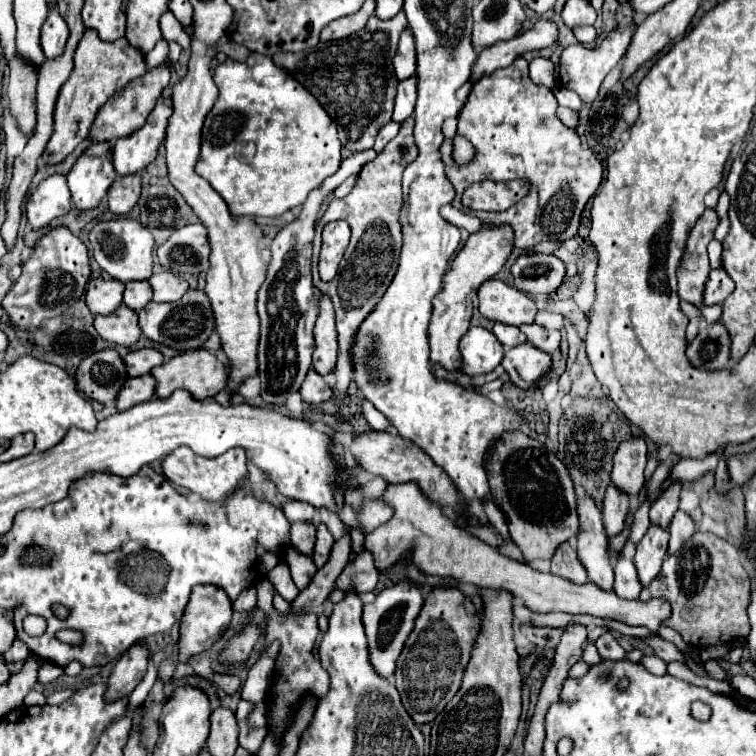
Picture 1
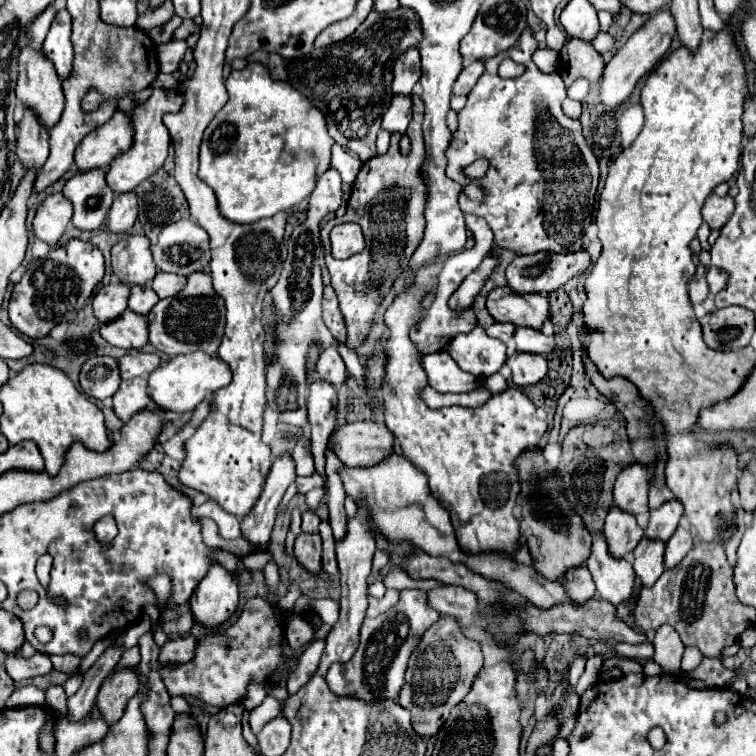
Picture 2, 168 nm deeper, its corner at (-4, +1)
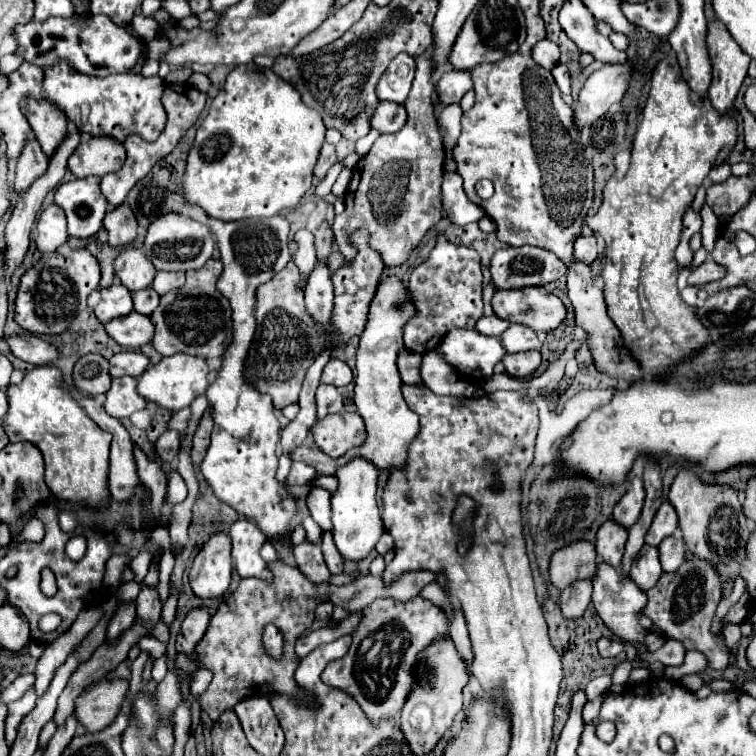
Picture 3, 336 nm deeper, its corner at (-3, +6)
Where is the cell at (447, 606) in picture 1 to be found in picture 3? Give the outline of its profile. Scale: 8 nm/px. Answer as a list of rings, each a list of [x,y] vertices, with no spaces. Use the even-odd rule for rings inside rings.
[[[439,639],[419,655],[419,661],[415,665],[413,675],[415,675],[415,687],[413,687],[405,707],[401,711],[401,731],[403,731],[403,737],[405,737],[413,755],[427,755],[439,743],[443,733],[451,727],[455,715],[461,711],[461,707],[463,707],[461,691],[467,685],[469,673],[467,673],[465,661],[459,657],[453,641],[451,639]],[[419,703],[425,703],[433,709],[433,725],[425,733],[415,731],[409,723],[409,715],[411,715],[413,707],[419,705]]]

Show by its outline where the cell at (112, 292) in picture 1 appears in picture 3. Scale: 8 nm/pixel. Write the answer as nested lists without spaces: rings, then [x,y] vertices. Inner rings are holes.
[[[113,283],[111,287],[101,289],[101,301],[95,307],[95,315],[105,325],[117,317],[125,317],[131,309],[133,309],[131,293],[127,293],[123,285]]]

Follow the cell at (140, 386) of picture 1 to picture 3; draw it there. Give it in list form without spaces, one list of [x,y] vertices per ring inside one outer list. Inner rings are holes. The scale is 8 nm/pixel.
[[[133,377],[113,379],[111,389],[107,391],[105,397],[107,397],[103,403],[105,411],[117,419],[129,417],[131,413],[141,411],[147,405],[147,401],[137,393],[137,381]]]

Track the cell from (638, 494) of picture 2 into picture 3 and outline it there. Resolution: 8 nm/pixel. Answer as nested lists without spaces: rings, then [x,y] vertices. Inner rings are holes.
[[[633,479],[631,481],[631,489],[621,497],[621,501],[615,505],[613,509],[613,519],[623,525],[625,529],[629,529],[631,525],[635,525],[635,521],[639,519],[641,507],[643,507],[643,499],[645,499],[645,489],[643,489],[643,481],[641,479]]]

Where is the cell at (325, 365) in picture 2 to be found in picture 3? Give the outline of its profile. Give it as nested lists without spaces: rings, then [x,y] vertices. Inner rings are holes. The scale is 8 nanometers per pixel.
[[[331,357],[331,361],[323,369],[321,383],[329,383],[335,387],[347,387],[351,383],[351,379],[353,379],[353,375],[351,375],[351,369],[347,367],[347,363]]]

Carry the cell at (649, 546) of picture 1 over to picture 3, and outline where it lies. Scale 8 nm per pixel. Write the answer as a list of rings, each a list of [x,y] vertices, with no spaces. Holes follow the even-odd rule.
[[[645,545],[639,553],[639,557],[635,559],[635,565],[631,567],[631,581],[635,581],[635,585],[641,589],[641,591],[647,591],[651,589],[659,577],[661,577],[661,565],[659,565],[659,553],[655,547],[651,545]]]

